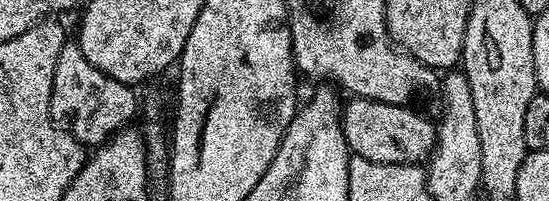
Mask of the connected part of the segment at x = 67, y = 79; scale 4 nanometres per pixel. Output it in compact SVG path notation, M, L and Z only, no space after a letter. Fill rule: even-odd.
M71 40L58 47L51 89L51 116L56 126L66 130L84 147L103 145L116 132L124 129L134 114L136 117L135 93L132 87L101 72L101 68L93 68L93 64L85 60L78 41Z

